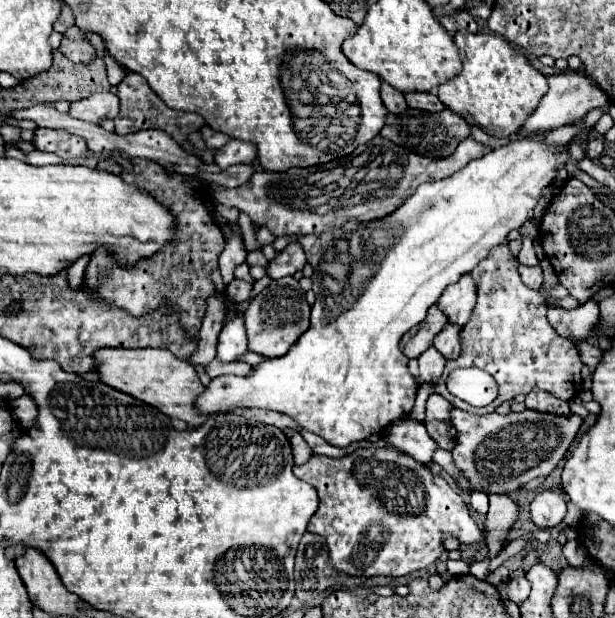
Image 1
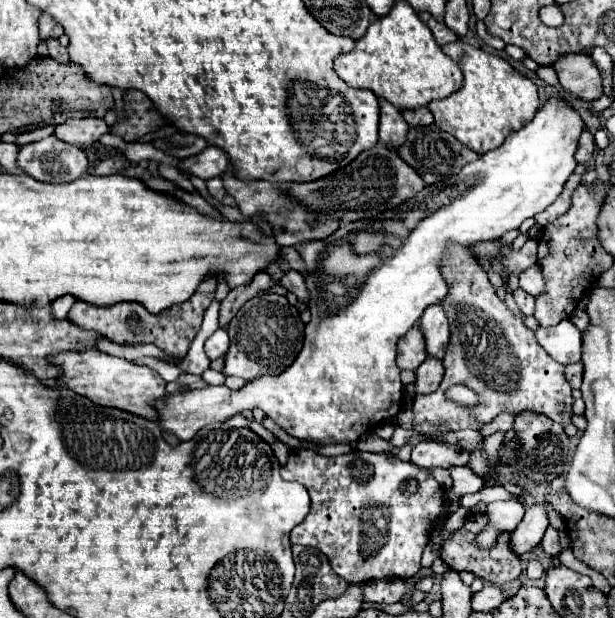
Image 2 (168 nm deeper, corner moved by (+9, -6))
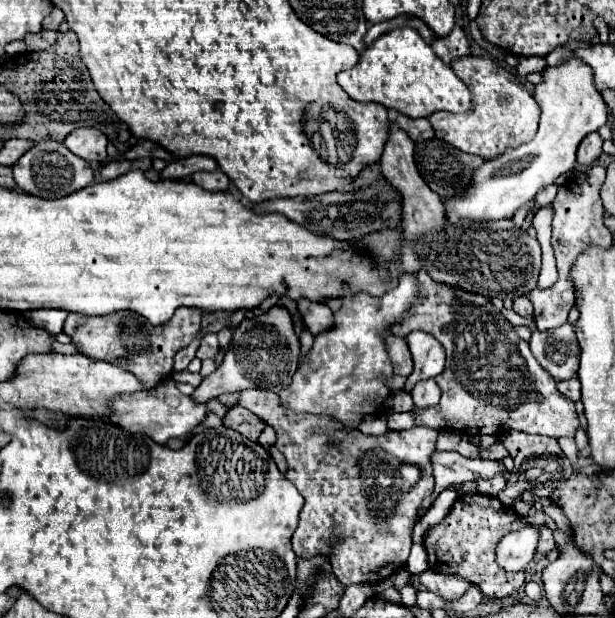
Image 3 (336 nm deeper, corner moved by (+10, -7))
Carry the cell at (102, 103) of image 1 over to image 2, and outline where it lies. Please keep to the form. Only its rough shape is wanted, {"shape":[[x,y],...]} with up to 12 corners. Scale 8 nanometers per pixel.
{"shape":[[72,118],[54,136],[90,148],[108,126],[100,118]]}

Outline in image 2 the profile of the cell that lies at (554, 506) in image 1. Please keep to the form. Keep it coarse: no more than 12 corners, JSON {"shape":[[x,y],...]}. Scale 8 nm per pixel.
{"shape":[[542,504],[528,506],[510,534],[510,548],[522,556],[542,542],[548,516]]}

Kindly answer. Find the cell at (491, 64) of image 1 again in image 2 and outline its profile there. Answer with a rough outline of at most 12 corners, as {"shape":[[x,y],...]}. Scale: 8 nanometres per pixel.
{"shape":[[446,44],[464,86],[428,110],[478,154],[538,110],[538,88],[504,58]]}

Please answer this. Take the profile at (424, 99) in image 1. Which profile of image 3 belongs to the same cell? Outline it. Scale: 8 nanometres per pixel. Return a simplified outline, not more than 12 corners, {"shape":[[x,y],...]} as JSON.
{"shape":[[397,117],[397,125],[413,141],[435,135],[427,117]]}

